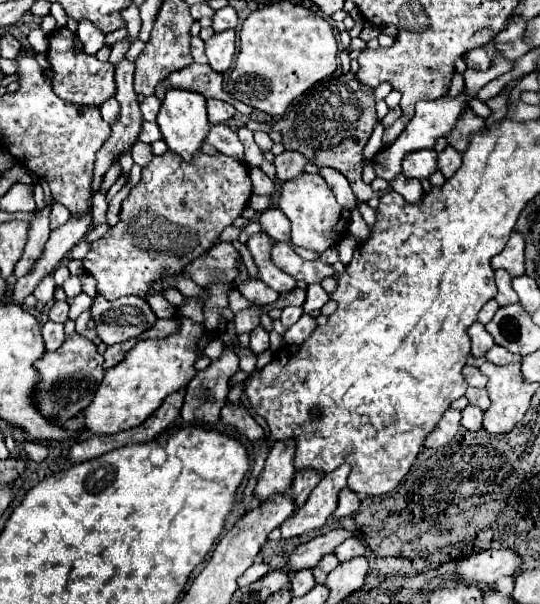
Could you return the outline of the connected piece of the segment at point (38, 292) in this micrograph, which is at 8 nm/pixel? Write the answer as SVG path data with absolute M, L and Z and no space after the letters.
M47 275L45 279L41 279L41 283L35 287L33 295L43 301L43 303L49 303L53 299L53 291L55 291L55 281L53 281L53 275Z

